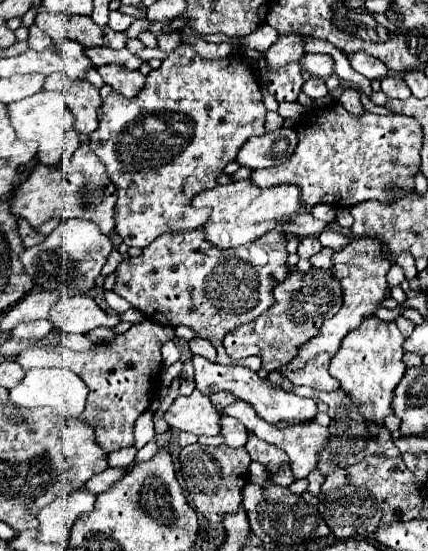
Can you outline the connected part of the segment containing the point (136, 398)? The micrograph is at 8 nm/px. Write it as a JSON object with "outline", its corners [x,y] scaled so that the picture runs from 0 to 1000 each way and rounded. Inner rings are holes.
{"outline":[[[339,581],[311,588],[301,599],[271,610],[271,617],[224,624],[201,639],[168,639],[145,628],[121,632],[65,632],[37,646],[37,657],[56,668],[121,668],[121,664],[154,664],[178,675],[206,701],[206,726],[201,740],[187,759],[220,780],[224,802],[243,820],[266,820],[280,813],[299,813],[313,806],[308,777],[318,759],[346,744],[355,722],[374,708],[374,682],[379,682],[379,646],[374,632],[383,621],[407,613],[407,595],[374,592],[367,584]]]}

